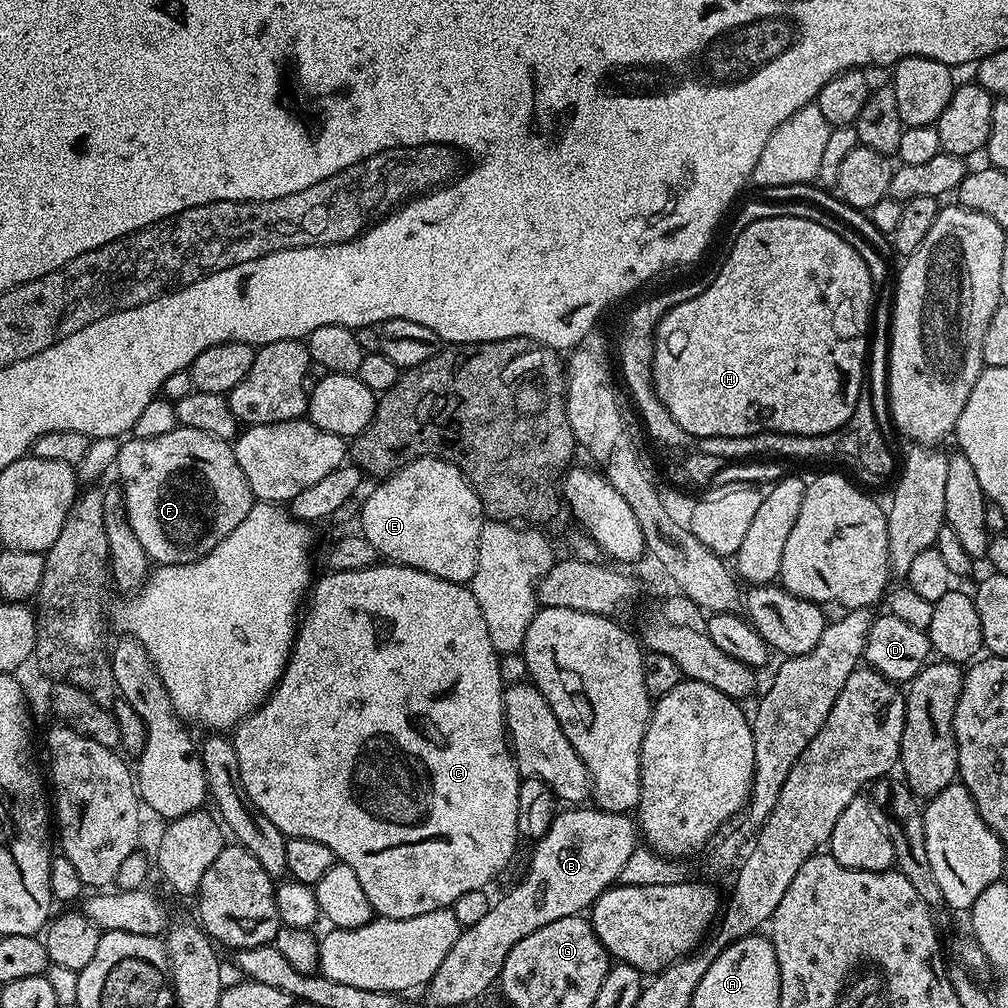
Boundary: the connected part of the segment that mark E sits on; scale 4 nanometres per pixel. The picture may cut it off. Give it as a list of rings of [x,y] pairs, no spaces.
[[[417,456],[414,462],[402,466],[391,476],[383,477],[377,484],[380,485],[365,498],[364,505],[360,508],[359,531],[366,538],[366,542],[370,542],[370,546],[374,546],[374,550],[378,550],[380,557],[393,564],[405,564],[408,568],[417,568],[423,572],[429,572],[438,578],[449,580],[455,584],[467,585],[471,582],[474,578],[474,570],[478,570],[478,538],[482,534],[486,513],[480,501],[480,495],[472,489],[472,483],[462,474],[462,470],[458,470],[458,466],[454,466],[450,462],[439,460],[436,456]]]

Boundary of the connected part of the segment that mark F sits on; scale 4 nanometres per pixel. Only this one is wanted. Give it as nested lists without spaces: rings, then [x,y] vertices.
[[[177,426],[170,434],[158,438],[125,439],[116,455],[114,472],[115,468],[120,475],[118,485],[124,493],[125,514],[130,527],[149,561],[157,565],[201,560],[234,530],[234,526],[238,526],[238,522],[242,522],[242,518],[246,518],[246,514],[250,514],[254,503],[246,474],[242,474],[242,466],[238,466],[235,447],[229,441],[202,434],[202,430]]]

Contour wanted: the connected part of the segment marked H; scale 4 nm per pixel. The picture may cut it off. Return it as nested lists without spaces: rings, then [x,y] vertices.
[[[799,214],[767,216],[758,222],[750,222],[750,226],[739,229],[735,234],[736,241],[733,242],[720,273],[708,280],[706,290],[669,309],[656,328],[652,376],[657,396],[669,411],[677,429],[681,433],[689,432],[695,438],[741,436],[759,432],[799,436],[830,434],[842,427],[850,414],[854,414],[854,406],[862,395],[863,388],[860,387],[864,384],[864,360],[866,364],[870,356],[870,321],[874,316],[874,285],[870,270],[866,270],[862,258],[856,253],[854,246],[846,242],[846,238],[838,238],[838,234],[826,230],[826,226],[818,226],[818,222],[810,222]]]

